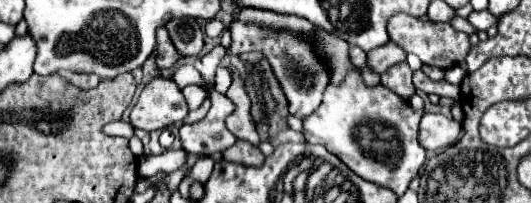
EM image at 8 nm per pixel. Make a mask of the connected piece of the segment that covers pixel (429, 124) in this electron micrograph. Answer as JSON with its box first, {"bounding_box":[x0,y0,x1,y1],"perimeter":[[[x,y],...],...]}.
{"bounding_box":[418,113,462,151],"perimeter":[[[424,113],[424,117],[420,119],[418,141],[426,151],[436,151],[454,145],[460,137],[460,131],[462,125],[454,119],[440,113]]]}

